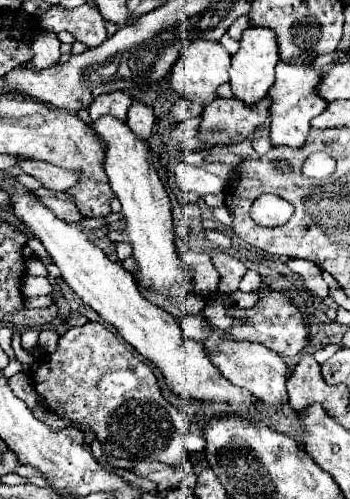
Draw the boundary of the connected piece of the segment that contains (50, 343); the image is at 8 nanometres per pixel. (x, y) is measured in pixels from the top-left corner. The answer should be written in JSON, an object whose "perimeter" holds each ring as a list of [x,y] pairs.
{"perimeter":[[[42,329],[40,337],[38,337],[38,343],[46,349],[46,353],[58,349],[58,333],[52,331],[52,329]]]}

